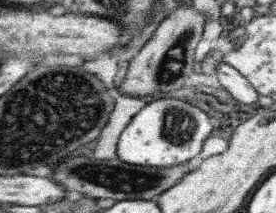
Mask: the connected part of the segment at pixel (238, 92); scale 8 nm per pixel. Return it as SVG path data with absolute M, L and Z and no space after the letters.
M221 61L216 65L216 77L218 83L226 90L234 100L251 105L257 99L256 90L250 85L242 74L232 66Z

